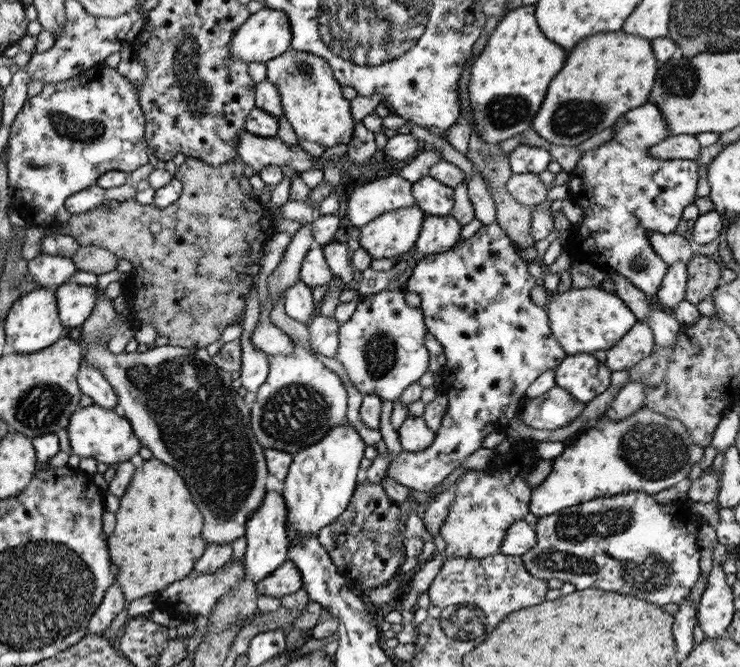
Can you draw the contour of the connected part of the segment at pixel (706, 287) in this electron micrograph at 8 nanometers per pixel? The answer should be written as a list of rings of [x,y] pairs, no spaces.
[[[694,254],[686,262],[686,266],[687,285],[685,288],[685,299],[697,305],[722,284],[722,265],[716,263],[714,259],[710,259],[710,256]]]

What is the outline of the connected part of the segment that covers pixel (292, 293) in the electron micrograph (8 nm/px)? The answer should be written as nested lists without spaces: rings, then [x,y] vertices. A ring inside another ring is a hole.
[[[301,278],[289,287],[284,297],[285,312],[292,320],[297,320],[305,325],[312,321],[316,311],[312,291],[305,282],[301,281]]]

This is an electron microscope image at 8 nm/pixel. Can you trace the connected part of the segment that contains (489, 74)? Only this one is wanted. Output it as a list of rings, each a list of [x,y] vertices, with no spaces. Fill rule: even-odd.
[[[523,5],[501,18],[494,27],[486,46],[474,60],[468,86],[470,108],[473,112],[477,133],[488,144],[499,144],[499,142],[508,140],[530,128],[536,112],[544,100],[550,80],[562,70],[562,66],[566,62],[566,52],[560,46],[554,46],[554,42],[550,42],[540,32],[536,18],[534,18],[534,8],[534,5]]]

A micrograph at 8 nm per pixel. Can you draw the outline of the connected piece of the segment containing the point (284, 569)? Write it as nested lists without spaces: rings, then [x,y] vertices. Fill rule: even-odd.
[[[288,560],[282,566],[278,566],[268,577],[263,578],[256,587],[257,592],[262,596],[281,599],[288,594],[294,594],[300,586],[303,586],[300,571],[294,562]]]

